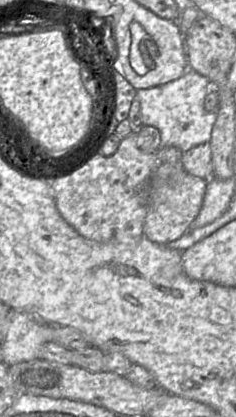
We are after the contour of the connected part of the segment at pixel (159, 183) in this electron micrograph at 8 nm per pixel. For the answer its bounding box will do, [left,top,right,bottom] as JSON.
[143,160,207,245]

